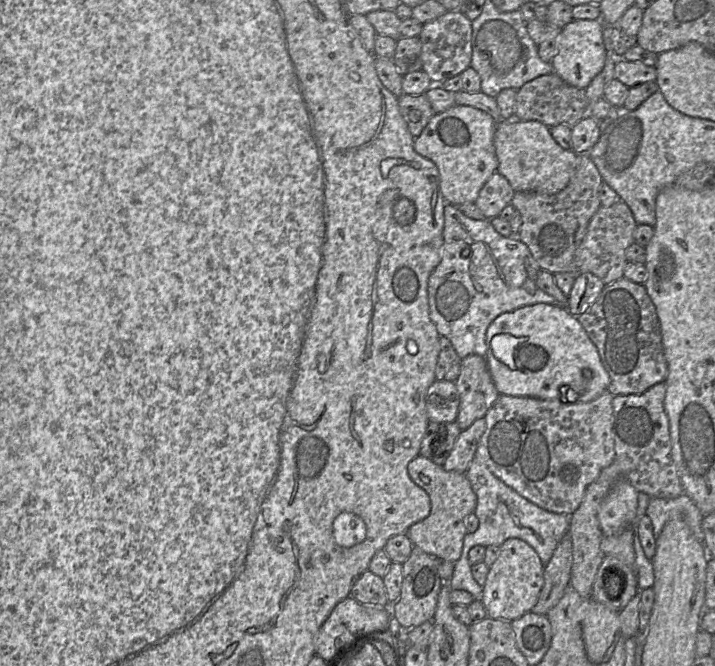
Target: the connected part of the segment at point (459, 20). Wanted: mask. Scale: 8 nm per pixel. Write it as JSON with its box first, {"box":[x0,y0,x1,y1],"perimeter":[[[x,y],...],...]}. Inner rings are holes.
{"box":[419,11,472,84],"perimeter":[[[449,11],[441,17],[423,24],[419,35],[422,50],[422,69],[433,84],[460,75],[470,67],[472,58],[472,21],[460,11]]]}

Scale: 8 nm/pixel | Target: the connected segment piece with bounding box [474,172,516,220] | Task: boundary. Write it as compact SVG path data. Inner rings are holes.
M495 172L481 188L474 202L487 220L499 216L503 208L510 204L515 190L509 181L500 173Z

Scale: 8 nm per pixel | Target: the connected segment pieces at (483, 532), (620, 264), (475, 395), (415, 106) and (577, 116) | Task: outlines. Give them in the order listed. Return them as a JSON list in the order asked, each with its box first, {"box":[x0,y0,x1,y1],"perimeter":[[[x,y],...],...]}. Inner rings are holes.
[{"box":[448,458,570,600],"perimeter":[[[476,458],[472,460],[465,474],[477,496],[474,514],[479,519],[479,527],[475,532],[468,532],[464,536],[462,554],[454,563],[453,576],[448,585],[451,590],[465,590],[472,594],[475,600],[481,600],[483,587],[473,578],[472,565],[469,562],[469,551],[472,547],[501,546],[509,538],[518,538],[527,542],[536,551],[545,567],[561,539],[568,533],[570,517],[545,510],[521,496]]]},{"box":[575,200,637,285],"perimeter":[[[620,200],[609,207],[600,206],[575,252],[577,273],[592,273],[605,285],[621,279],[627,263],[625,252],[634,242],[633,234],[637,225],[631,209],[624,201]]]},{"box":[455,354,500,430],"perimeter":[[[470,354],[461,360],[461,371],[455,384],[460,398],[458,415],[455,421],[461,430],[465,430],[475,420],[486,415],[500,394],[493,383],[486,357],[477,354]]]},{"box":[397,94,435,138],"perimeter":[[[403,94],[397,97],[398,105],[408,129],[414,138],[418,137],[435,112],[425,94]]]},{"box":[514,73,589,127],"perimeter":[[[556,73],[541,75],[517,90],[514,114],[522,121],[539,121],[548,127],[566,124],[573,127],[589,113],[585,89],[567,84]]]}]

